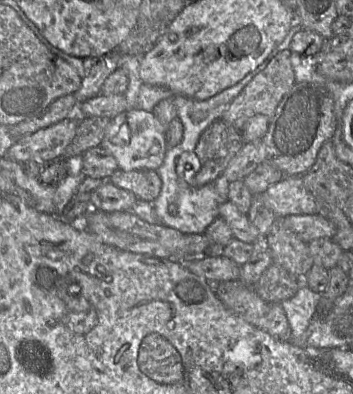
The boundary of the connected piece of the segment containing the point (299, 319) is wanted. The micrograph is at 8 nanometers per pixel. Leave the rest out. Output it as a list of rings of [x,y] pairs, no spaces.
[[[302,284],[293,297],[281,302],[291,330],[290,340],[302,339],[310,321],[315,316],[321,295]]]

